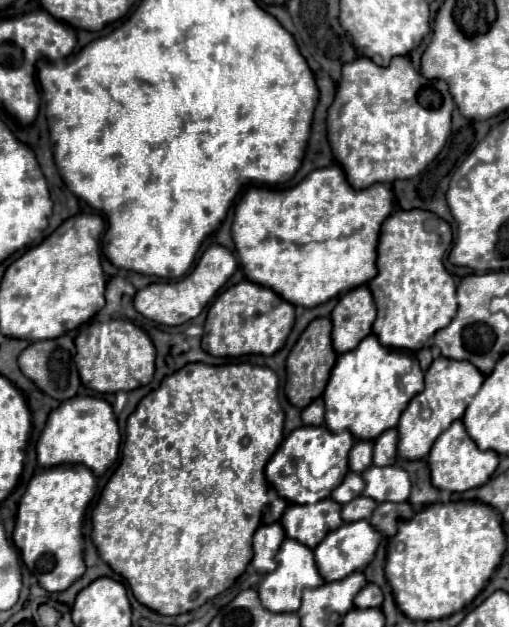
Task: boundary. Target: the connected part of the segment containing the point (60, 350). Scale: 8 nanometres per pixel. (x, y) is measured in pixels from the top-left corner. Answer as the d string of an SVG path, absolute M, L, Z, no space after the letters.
M63 334L53 340L39 340L29 344L21 354L19 354L19 368L21 372L33 380L45 394L49 394L55 400L69 400L77 394L77 388L81 384L75 368L75 344L73 338Z

